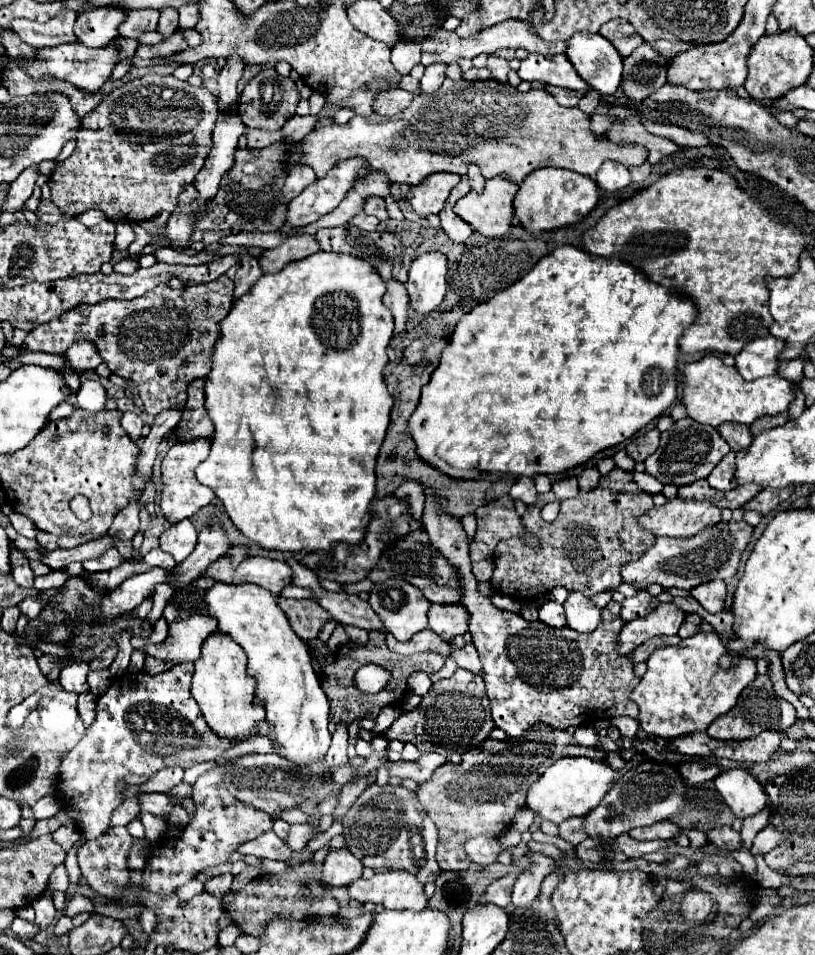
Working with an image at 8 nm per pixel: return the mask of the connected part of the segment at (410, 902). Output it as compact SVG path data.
M386 871L372 879L358 879L348 887L348 893L360 903L382 905L384 909L422 911L428 903L420 881L406 871Z

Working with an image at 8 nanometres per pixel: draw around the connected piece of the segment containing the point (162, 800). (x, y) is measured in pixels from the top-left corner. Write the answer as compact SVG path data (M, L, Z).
M140 793L138 799L140 799L140 811L142 813L152 813L152 815L158 815L164 819L170 817L170 811L174 807L170 803L168 795L164 795L164 793Z

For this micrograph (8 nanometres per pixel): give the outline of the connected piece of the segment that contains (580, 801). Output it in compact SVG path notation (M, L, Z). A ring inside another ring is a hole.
M564 757L550 765L544 775L530 787L526 805L542 819L560 825L570 817L584 817L590 809L594 809L606 791L610 789L610 779L614 777L616 769L612 769L604 761L592 761L588 757Z

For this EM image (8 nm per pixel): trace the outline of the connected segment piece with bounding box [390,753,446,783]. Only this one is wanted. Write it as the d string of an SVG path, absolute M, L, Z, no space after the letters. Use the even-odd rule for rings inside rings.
M422 753L418 761L398 761L398 763L392 763L390 773L398 775L398 777L414 779L418 783L424 783L444 763L446 763L446 759L442 755L438 755L438 753Z

